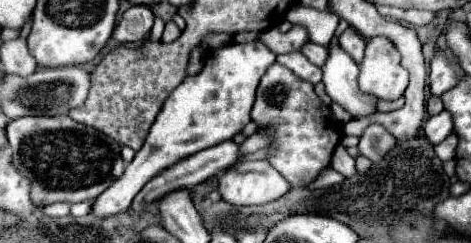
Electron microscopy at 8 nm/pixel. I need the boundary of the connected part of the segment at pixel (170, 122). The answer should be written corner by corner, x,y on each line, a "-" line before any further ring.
260,39
252,43
230,43
214,49
204,69
194,77
186,77
166,99
162,111
150,127
146,143
136,153
132,163
126,165
124,175
94,199
92,213
98,217
110,217
128,211
132,199
144,183
150,181
150,177
194,151
214,147
240,133
250,123
250,109
260,77
274,61
276,55

